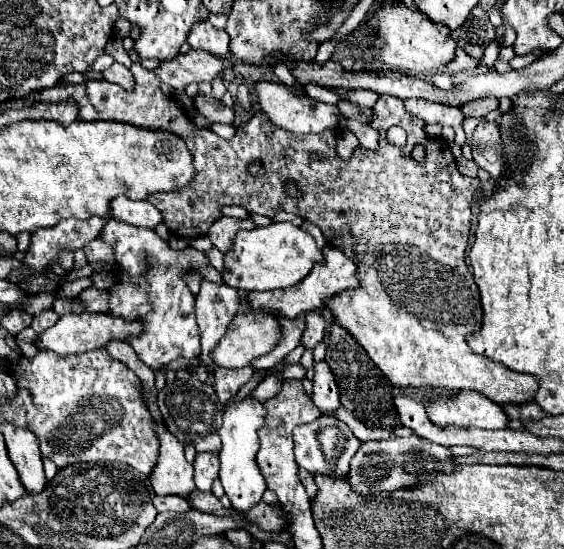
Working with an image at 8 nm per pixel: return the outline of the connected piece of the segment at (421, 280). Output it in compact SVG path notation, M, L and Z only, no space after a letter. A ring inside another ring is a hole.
M140 63L134 65L134 77L136 77L136 89L126 91L120 85L114 85L106 79L102 81L84 81L78 85L56 85L52 89L44 89L40 93L34 93L34 101L46 101L46 99L76 99L80 107L80 119L82 121L117 121L130 123L136 127L166 130L186 141L186 147L190 149L190 155L194 157L194 181L190 185L184 185L182 189L168 191L168 193L152 193L146 201L150 201L164 219L164 225L170 229L172 235L182 239L192 237L204 237L208 233L208 227L222 217L220 207L224 205L242 205L252 213L266 215L274 219L278 211L295 213L303 220L318 225L324 231L324 237L330 245L336 243L338 249L342 249L342 243L352 243L352 259L358 265L358 281L360 285L356 289L336 293L326 307L334 315L334 319L364 347L368 357L378 365L378 369L386 375L386 379L396 387L444 387L450 391L478 391L492 399L494 403L524 403L532 401L534 393L538 389L538 381L530 375L514 373L506 369L502 363L494 363L490 359L480 359L468 343L466 335L476 333L480 329L482 321L482 307L478 297L478 287L474 283L472 273L468 271L468 265L464 261L466 245L468 245L468 233L470 233L470 219L472 219L472 199L474 193L480 189L480 179L462 177L456 169L456 159L446 143L440 139L432 139L426 135L424 127L426 123L414 115L410 115L404 109L402 99L382 95L374 111L374 121L370 123L378 131L378 149L370 151L364 147L358 147L354 151L354 159L342 161L336 153L336 141L338 133L328 129L320 135L296 135L286 133L284 129L276 129L264 113L254 113L254 117L246 123L236 127L236 133L232 139L222 139L210 129L196 129L184 109L178 105L178 101L172 97L166 97L160 91L158 75L144 69ZM392 125L400 125L408 133L408 151L390 147L386 141L386 131ZM414 145L426 145L426 161L416 163L410 153ZM310 153L320 153L328 161L314 163L310 161ZM252 161L262 163L264 171L260 175L252 175L248 171L248 165ZM294 181L300 189L300 197L292 199L286 195L286 183ZM332 227L346 227L346 233L336 233Z

